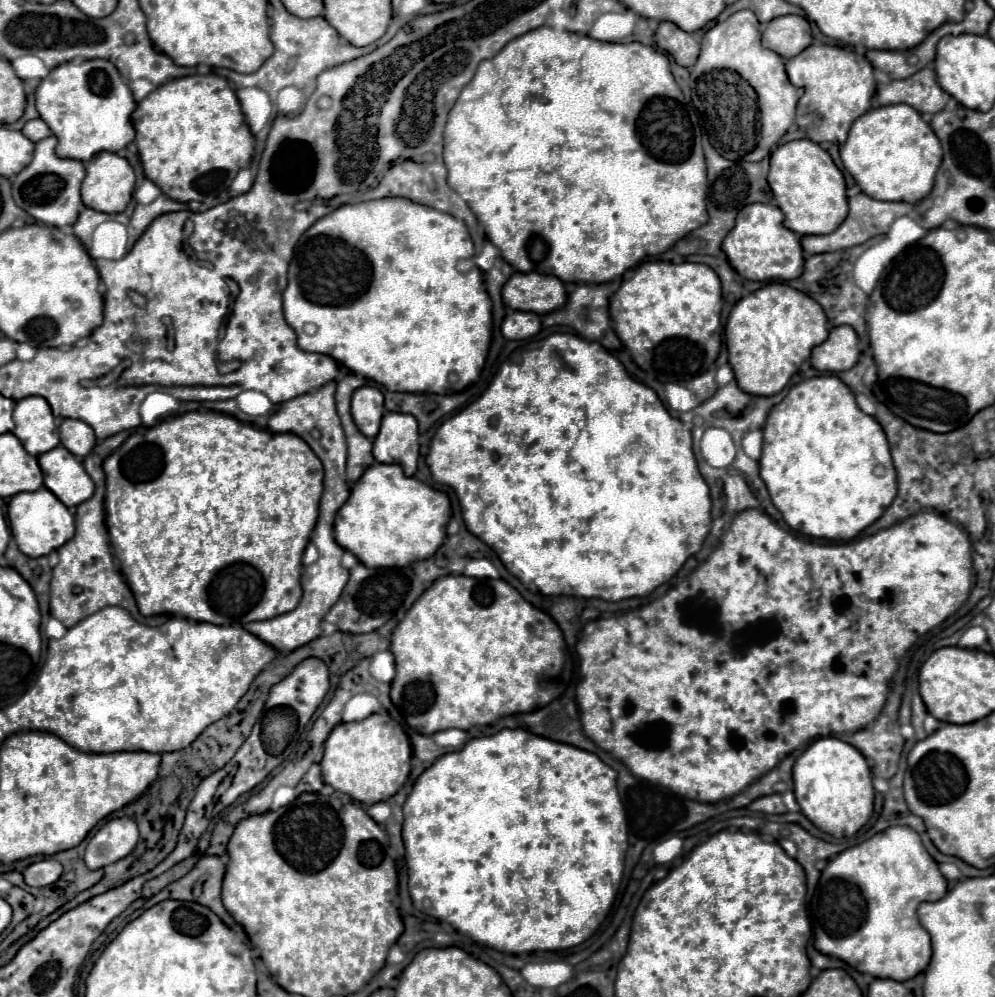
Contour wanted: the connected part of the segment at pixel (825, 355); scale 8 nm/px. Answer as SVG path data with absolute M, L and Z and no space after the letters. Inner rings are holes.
M840 325L830 331L830 337L812 349L810 363L818 371L840 373L852 369L858 361L858 335L850 325Z

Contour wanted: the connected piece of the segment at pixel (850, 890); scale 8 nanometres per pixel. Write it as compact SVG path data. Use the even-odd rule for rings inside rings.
M888 827L882 833L876 833L874 837L866 839L860 845L854 845L842 853L838 853L836 857L832 857L826 865L826 869L822 871L820 883L818 883L818 905L816 905L816 923L814 923L814 947L830 957L836 957L844 963L848 963L850 967L854 967L860 973L870 973L872 977L880 977L880 979L894 979L894 981L908 981L912 977L916 977L918 973L924 973L928 963L930 963L930 935L928 931L916 921L916 909L920 903L924 901L938 901L940 897L944 897L948 893L948 883L944 879L944 875L938 869L938 863L928 855L928 851L924 849L920 835L912 829L912 827Z

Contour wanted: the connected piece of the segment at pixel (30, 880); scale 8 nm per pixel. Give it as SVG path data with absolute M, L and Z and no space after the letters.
M42 859L42 861L28 865L22 871L22 877L24 877L24 883L30 887L46 887L46 885L52 885L54 881L58 881L60 873L62 873L62 865L58 861Z

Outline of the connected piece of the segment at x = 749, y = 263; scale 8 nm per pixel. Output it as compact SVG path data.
M752 203L746 205L738 217L734 229L722 241L722 251L726 253L730 265L750 281L790 281L800 277L804 267L804 251L800 247L800 237L782 225L784 213L772 203Z

